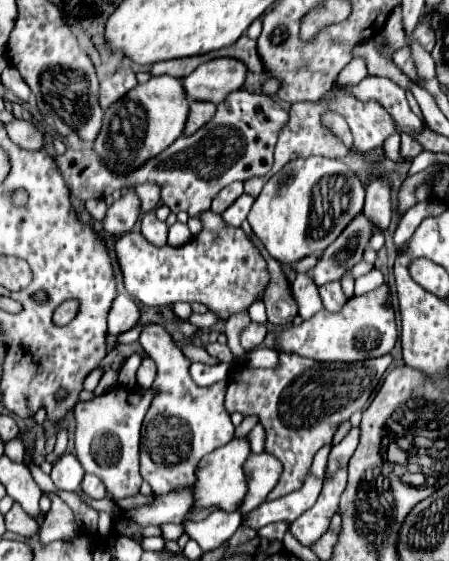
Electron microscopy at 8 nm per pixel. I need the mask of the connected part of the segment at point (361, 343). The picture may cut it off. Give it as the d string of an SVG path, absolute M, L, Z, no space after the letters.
M384 283L370 293L354 295L336 313L320 311L300 325L282 327L276 333L276 351L290 351L314 361L362 361L390 353L396 337L396 317L392 305L388 303L388 285Z

